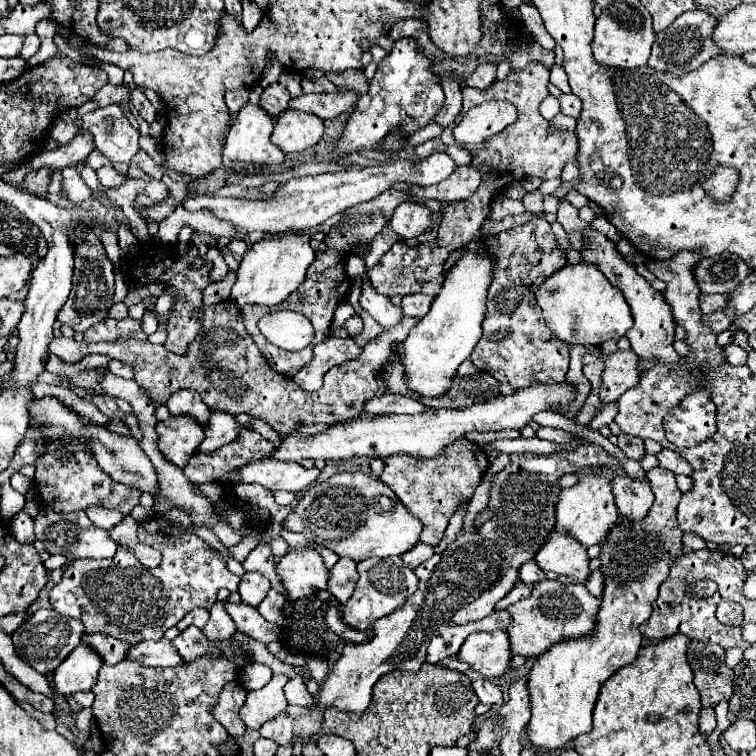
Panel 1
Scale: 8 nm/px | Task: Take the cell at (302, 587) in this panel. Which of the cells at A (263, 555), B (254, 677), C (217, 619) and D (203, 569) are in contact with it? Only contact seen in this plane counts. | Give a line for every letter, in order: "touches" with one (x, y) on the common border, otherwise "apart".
A: touches (279, 578)
B: apart
C: apart
D: apart

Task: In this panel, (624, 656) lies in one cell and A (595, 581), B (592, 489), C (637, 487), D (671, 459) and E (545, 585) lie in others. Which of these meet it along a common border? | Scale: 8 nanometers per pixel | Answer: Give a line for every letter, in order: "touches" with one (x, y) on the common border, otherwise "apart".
A: touches (602, 582)
B: touches (608, 530)
C: touches (648, 509)
D: touches (666, 469)
E: touches (578, 635)

